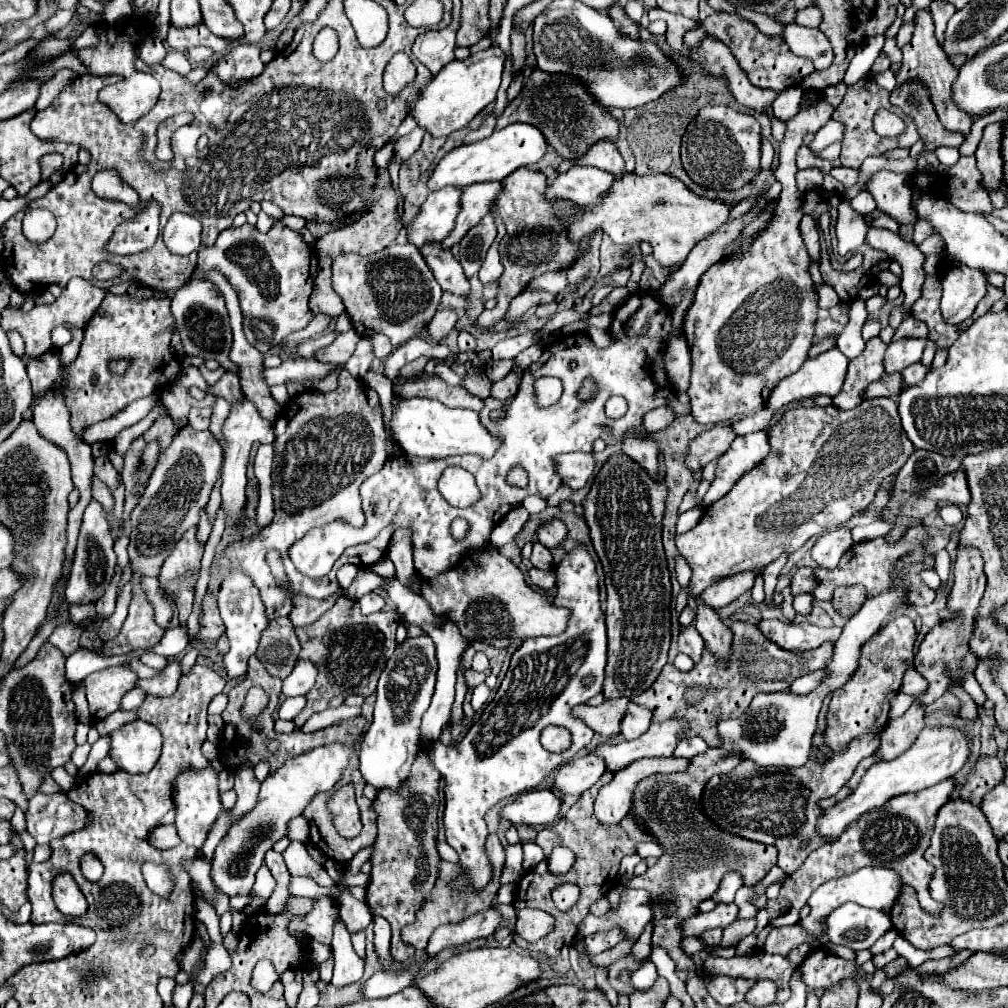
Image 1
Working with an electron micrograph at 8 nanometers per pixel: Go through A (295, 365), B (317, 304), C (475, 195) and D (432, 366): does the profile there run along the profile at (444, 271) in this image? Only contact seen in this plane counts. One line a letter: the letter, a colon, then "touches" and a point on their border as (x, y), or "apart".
A: apart
B: apart
C: touches (442, 248)
D: apart

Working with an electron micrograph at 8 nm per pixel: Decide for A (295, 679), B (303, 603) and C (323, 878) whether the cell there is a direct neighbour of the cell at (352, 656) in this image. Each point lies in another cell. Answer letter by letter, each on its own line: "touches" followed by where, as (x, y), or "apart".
A: touches (315, 672)
B: touches (322, 614)
C: apart

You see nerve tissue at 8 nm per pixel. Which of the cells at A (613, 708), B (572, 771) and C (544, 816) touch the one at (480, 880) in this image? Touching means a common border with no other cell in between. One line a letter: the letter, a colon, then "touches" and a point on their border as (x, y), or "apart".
A: touches (580, 720)
B: touches (564, 762)
C: touches (526, 790)

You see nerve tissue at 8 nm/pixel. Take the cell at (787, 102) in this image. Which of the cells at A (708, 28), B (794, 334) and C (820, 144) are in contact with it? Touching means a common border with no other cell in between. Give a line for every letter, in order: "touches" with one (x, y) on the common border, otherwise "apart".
A: touches (790, 87)
B: touches (794, 116)
C: apart

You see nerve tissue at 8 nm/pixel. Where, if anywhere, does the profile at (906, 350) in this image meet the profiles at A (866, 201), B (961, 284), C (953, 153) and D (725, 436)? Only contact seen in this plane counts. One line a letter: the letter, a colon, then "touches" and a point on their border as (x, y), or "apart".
A: apart
B: apart
C: apart
D: apart

